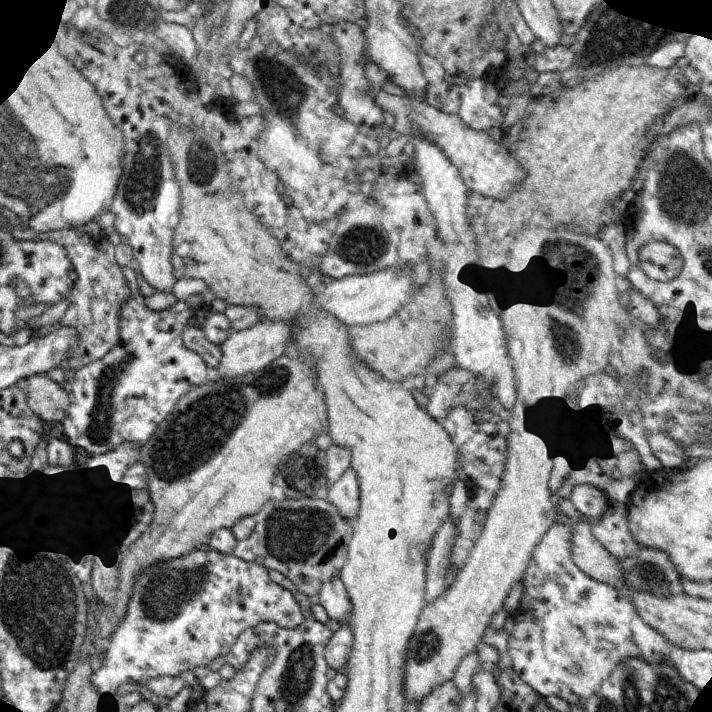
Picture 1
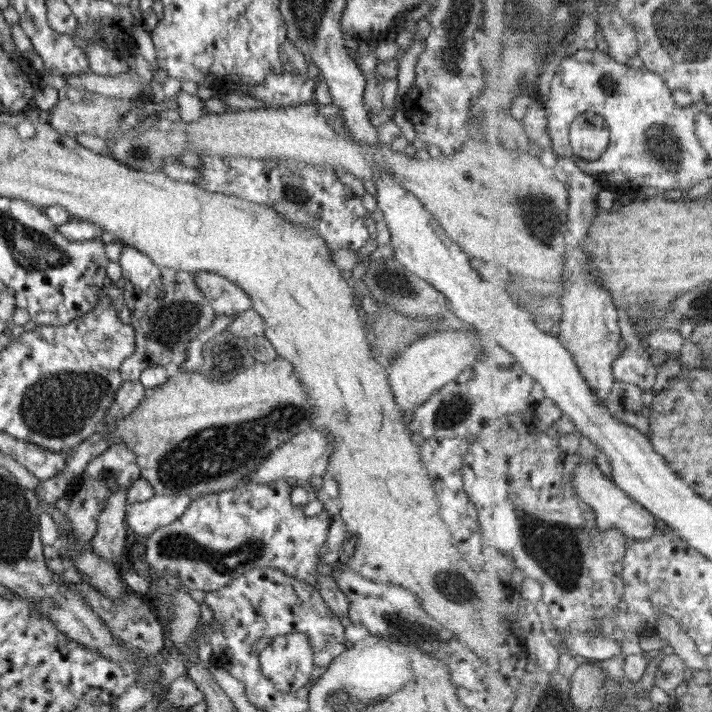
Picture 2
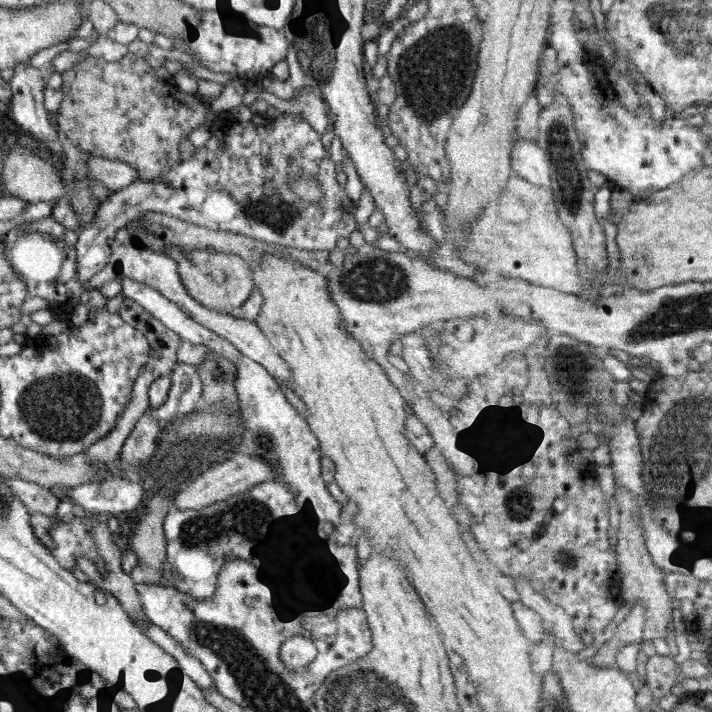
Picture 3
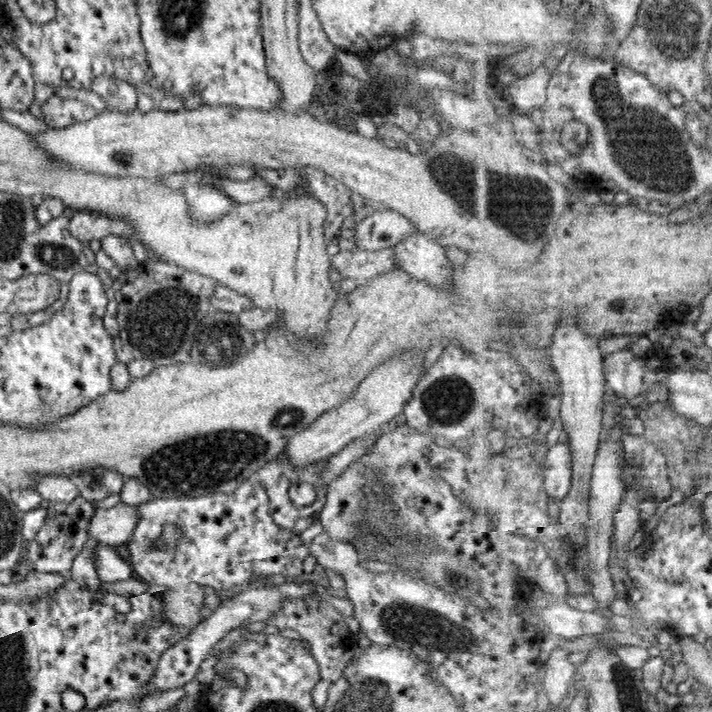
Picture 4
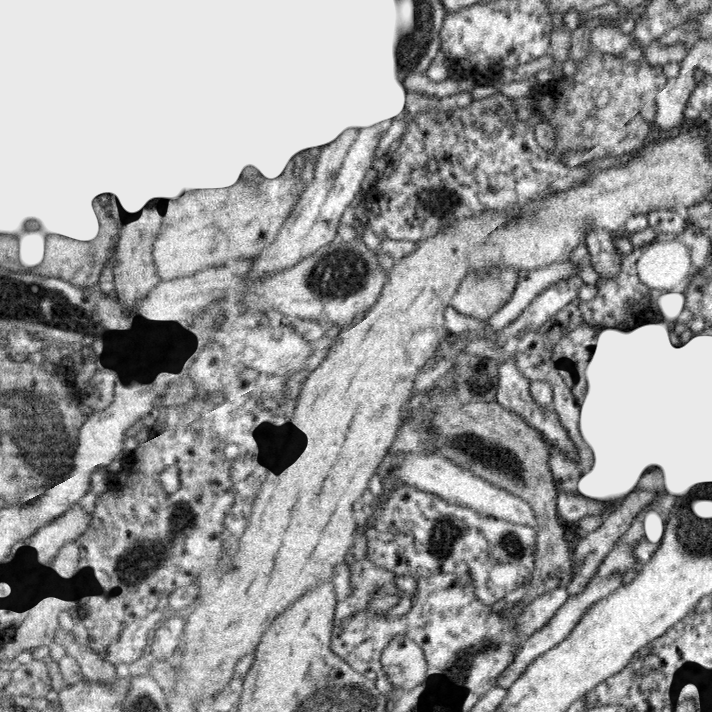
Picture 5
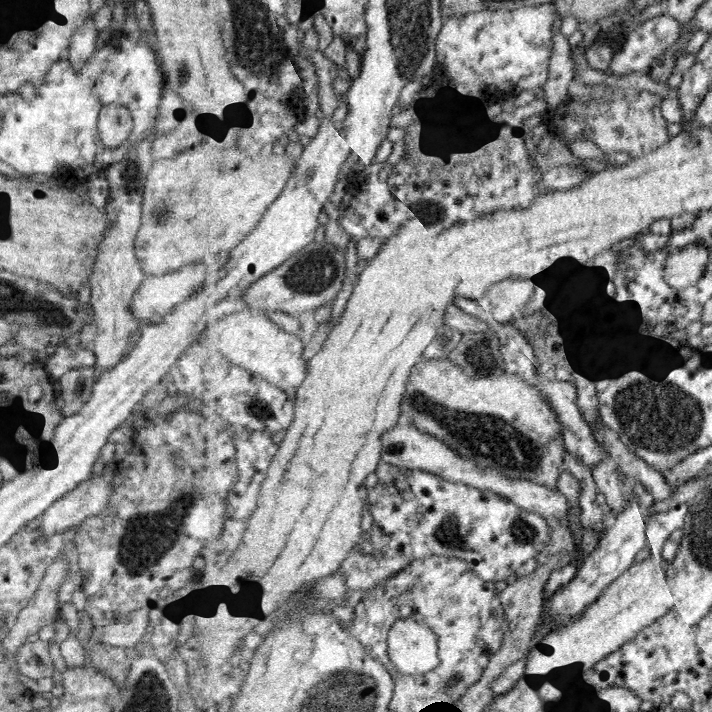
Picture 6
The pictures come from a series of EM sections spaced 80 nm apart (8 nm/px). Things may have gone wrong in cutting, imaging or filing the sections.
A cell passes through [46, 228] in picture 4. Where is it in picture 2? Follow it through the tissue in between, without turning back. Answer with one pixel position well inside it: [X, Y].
[78, 275]

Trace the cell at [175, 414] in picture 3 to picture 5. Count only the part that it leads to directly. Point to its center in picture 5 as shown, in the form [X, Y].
[514, 393]

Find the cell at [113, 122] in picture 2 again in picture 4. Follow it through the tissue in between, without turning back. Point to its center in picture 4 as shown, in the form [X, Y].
[59, 114]

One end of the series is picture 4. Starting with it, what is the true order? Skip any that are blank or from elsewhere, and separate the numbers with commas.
4, 1, 2, 6, 5, 3

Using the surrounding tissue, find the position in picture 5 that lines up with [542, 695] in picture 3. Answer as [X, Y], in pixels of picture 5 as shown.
[156, 703]

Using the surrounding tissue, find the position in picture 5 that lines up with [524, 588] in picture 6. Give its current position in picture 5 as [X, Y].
[519, 607]

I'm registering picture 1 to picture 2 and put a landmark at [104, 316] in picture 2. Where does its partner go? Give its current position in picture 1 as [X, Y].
[268, 596]

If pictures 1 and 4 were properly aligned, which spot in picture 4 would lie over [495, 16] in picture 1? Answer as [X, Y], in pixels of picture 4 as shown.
[710, 401]

